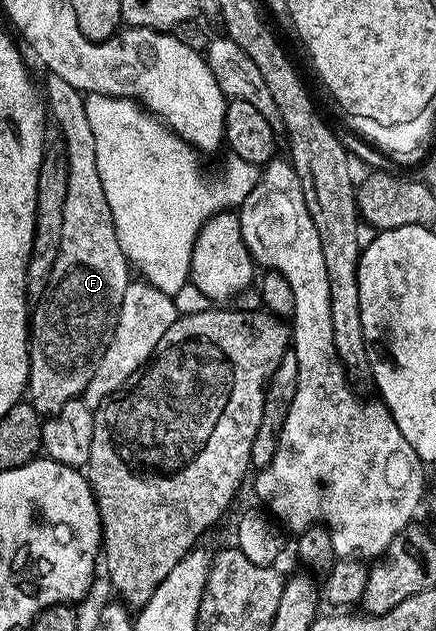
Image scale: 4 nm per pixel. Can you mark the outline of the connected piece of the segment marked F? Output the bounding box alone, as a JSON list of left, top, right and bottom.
[27,73,131,415]

